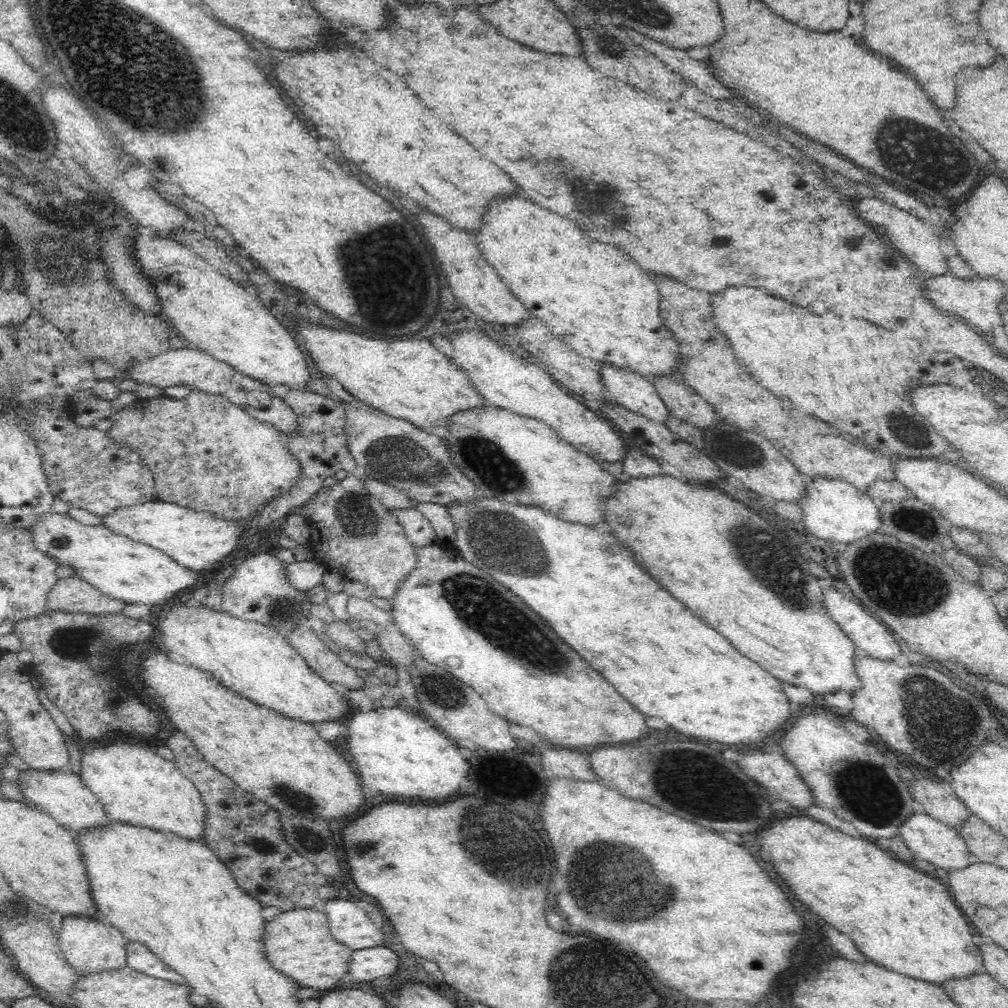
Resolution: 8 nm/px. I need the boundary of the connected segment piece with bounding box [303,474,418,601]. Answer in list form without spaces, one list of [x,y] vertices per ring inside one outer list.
[[[349,474],[334,486],[320,487],[304,504],[303,515],[309,522],[310,538],[308,545],[326,567],[335,568],[345,580],[362,582],[370,594],[389,601],[397,593],[399,584],[413,571],[417,563],[415,546],[404,534],[402,525],[390,509],[380,504],[365,488],[363,477]]]

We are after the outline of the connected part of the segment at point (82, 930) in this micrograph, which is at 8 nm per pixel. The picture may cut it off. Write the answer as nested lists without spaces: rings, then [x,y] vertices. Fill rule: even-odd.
[[[84,915],[67,916],[62,919],[62,926],[56,935],[68,964],[72,965],[78,974],[87,975],[127,965],[125,946],[128,941],[117,928],[105,924],[104,919]]]

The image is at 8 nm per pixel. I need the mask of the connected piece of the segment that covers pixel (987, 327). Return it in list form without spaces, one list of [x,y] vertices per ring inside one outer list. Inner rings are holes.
[[[959,255],[947,258],[947,265],[947,274],[932,276],[926,280],[925,290],[928,299],[939,310],[954,315],[966,322],[968,327],[991,337],[993,328],[1003,324],[1002,313],[998,306],[1004,301],[1004,292],[1006,292],[1004,283],[997,278],[977,276],[976,272]]]

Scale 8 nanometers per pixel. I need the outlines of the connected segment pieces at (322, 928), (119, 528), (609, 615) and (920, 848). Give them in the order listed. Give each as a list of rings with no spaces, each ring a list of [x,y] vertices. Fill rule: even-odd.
[[[294,908],[274,915],[274,918],[265,924],[262,944],[266,958],[278,972],[296,980],[296,984],[300,986],[316,990],[331,989],[340,982],[342,976],[346,976],[348,961],[353,951],[334,940],[328,928],[325,911],[320,913],[313,908]]]
[[[158,500],[115,508],[101,518],[101,524],[134,542],[161,550],[180,566],[194,571],[210,572],[212,568],[221,568],[231,559],[230,552],[238,546],[238,542],[244,541],[242,537],[238,538],[244,526],[235,524],[233,520]]]
[[[480,496],[478,500],[472,501],[472,504],[452,503],[445,507],[456,529],[456,538],[450,544],[456,548],[463,559],[478,568],[482,568],[482,570],[486,570],[490,576],[494,576],[496,582],[504,584],[518,598],[522,598],[522,602],[528,608],[532,608],[542,620],[550,622],[550,628],[556,632],[556,636],[566,640],[566,644],[572,650],[576,650],[596,672],[600,672],[616,688],[618,694],[622,694],[628,702],[632,702],[636,706],[636,710],[640,710],[644,716],[656,716],[656,718],[664,720],[668,726],[672,726],[674,730],[678,730],[682,734],[700,736],[700,738],[708,738],[708,740],[718,740],[718,742],[724,742],[724,744],[760,742],[766,736],[772,736],[772,732],[782,732],[782,728],[788,724],[790,704],[788,704],[788,698],[784,692],[780,692],[782,684],[774,676],[764,672],[758,664],[754,664],[752,660],[748,660],[740,652],[736,652],[728,640],[724,640],[718,632],[708,628],[698,618],[694,618],[690,610],[686,610],[678,600],[674,600],[666,590],[662,590],[662,586],[656,580],[652,580],[645,570],[644,572],[640,570],[638,563],[632,560],[632,554],[626,548],[622,548],[614,540],[614,536],[610,536],[610,532],[600,532],[598,528],[590,525],[569,523],[540,510],[538,507],[518,506],[518,504],[510,504],[505,500],[498,500],[498,498],[482,498]]]
[[[913,814],[909,816],[899,827],[899,834],[908,846],[914,858],[926,860],[934,864],[937,868],[954,870],[966,868],[978,862],[977,857],[970,854],[966,843],[962,837],[955,831],[954,827],[948,826],[932,816],[925,814]]]

